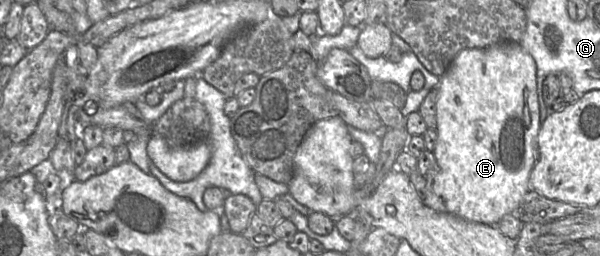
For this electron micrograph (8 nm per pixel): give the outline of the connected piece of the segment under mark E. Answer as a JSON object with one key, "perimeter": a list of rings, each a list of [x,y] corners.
{"perimeter":[[[515,42],[467,48],[451,61],[438,90],[435,164],[426,175],[423,203],[437,212],[495,225],[504,215],[511,214],[529,191],[529,175],[537,161],[541,122],[535,61],[520,43]]]}

